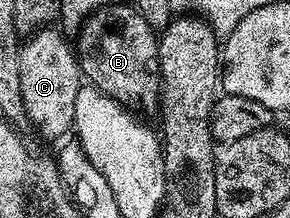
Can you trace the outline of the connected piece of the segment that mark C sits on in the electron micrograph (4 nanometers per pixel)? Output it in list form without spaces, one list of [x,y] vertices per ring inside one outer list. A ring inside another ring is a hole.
[[[49,25],[33,31],[20,44],[20,76],[22,77],[21,97],[24,106],[24,119],[32,122],[48,139],[63,140],[64,134],[74,127],[74,105],[78,101],[78,93],[82,86],[82,74],[77,52],[73,44],[67,43],[65,32]]]

